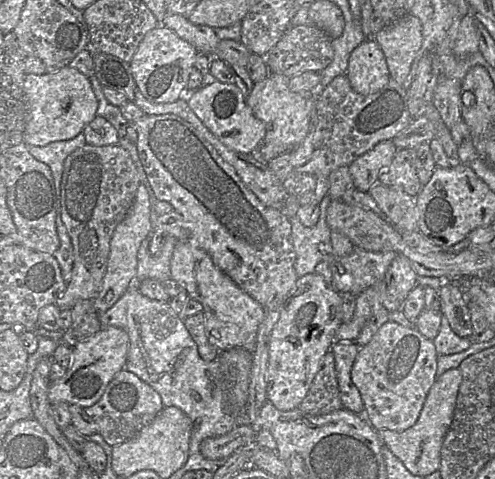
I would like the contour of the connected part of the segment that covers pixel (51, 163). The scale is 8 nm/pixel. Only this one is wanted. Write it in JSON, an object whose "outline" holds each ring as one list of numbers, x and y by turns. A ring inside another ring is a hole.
{"outline":[[81,132,69,140,55,141,45,146,28,146,28,149,29,153,35,159,46,164,50,168,59,192,64,160,74,150,85,144,86,140,84,134]]}

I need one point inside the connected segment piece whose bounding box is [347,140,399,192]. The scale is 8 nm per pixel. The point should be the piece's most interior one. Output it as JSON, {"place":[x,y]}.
{"place":[365,170]}

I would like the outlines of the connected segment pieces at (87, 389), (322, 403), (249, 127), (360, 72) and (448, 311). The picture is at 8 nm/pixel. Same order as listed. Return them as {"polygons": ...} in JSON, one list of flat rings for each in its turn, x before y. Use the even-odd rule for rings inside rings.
{"polygons":[[[115,326,102,327,91,337,72,347,71,361,66,373,51,381,48,387,49,401,64,402,87,408,95,404,103,395,113,377,124,369,129,350,129,336]],[[332,351,325,354,321,367,299,409,313,416,325,415,343,409]],[[216,80,194,92,187,103,205,127,231,150,251,154,261,146,266,135,266,125,254,116,241,90,235,84]],[[367,38,351,53,345,73,353,90,361,95,371,95,389,81,389,69,378,43]],[[444,282,438,292,440,312,453,330,461,338,471,338,472,324,467,297,456,283]]]}

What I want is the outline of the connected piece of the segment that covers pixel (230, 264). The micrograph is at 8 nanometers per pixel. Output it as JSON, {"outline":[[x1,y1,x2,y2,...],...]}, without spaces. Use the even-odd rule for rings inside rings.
{"outline":[[144,114,130,125,134,125,137,130,136,148,153,194,158,201,170,203,174,211,180,213,186,222,191,223,188,242,205,250,215,266,265,310,277,308,280,300,275,297,290,269,294,269,296,260,291,241,290,219,283,215,280,208,263,204,245,185,235,168,186,120,174,114]]}

